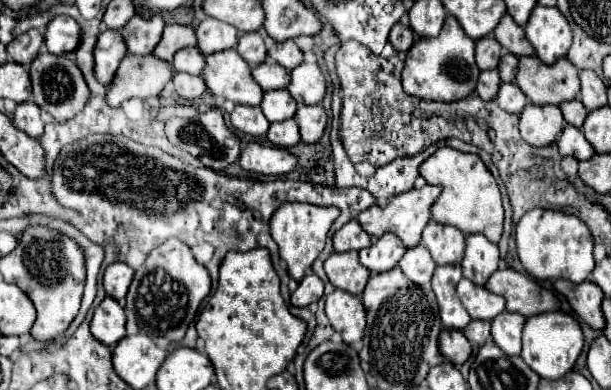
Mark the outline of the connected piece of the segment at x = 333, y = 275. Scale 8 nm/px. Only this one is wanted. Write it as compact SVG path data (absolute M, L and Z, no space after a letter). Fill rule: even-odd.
M358 251L332 253L324 261L324 271L336 289L348 291L352 295L362 295L370 279L370 271L366 271L366 267L362 267L358 261Z

